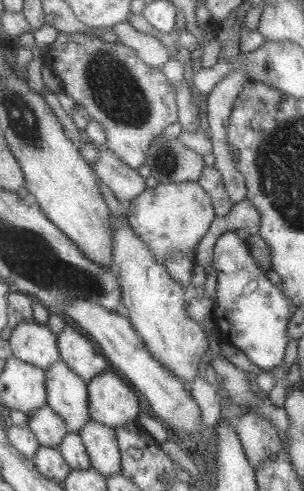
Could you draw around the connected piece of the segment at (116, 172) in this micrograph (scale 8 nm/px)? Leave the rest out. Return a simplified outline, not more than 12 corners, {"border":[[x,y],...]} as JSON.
{"border":[[102,149],[93,170],[125,204],[147,189],[146,178]]}

